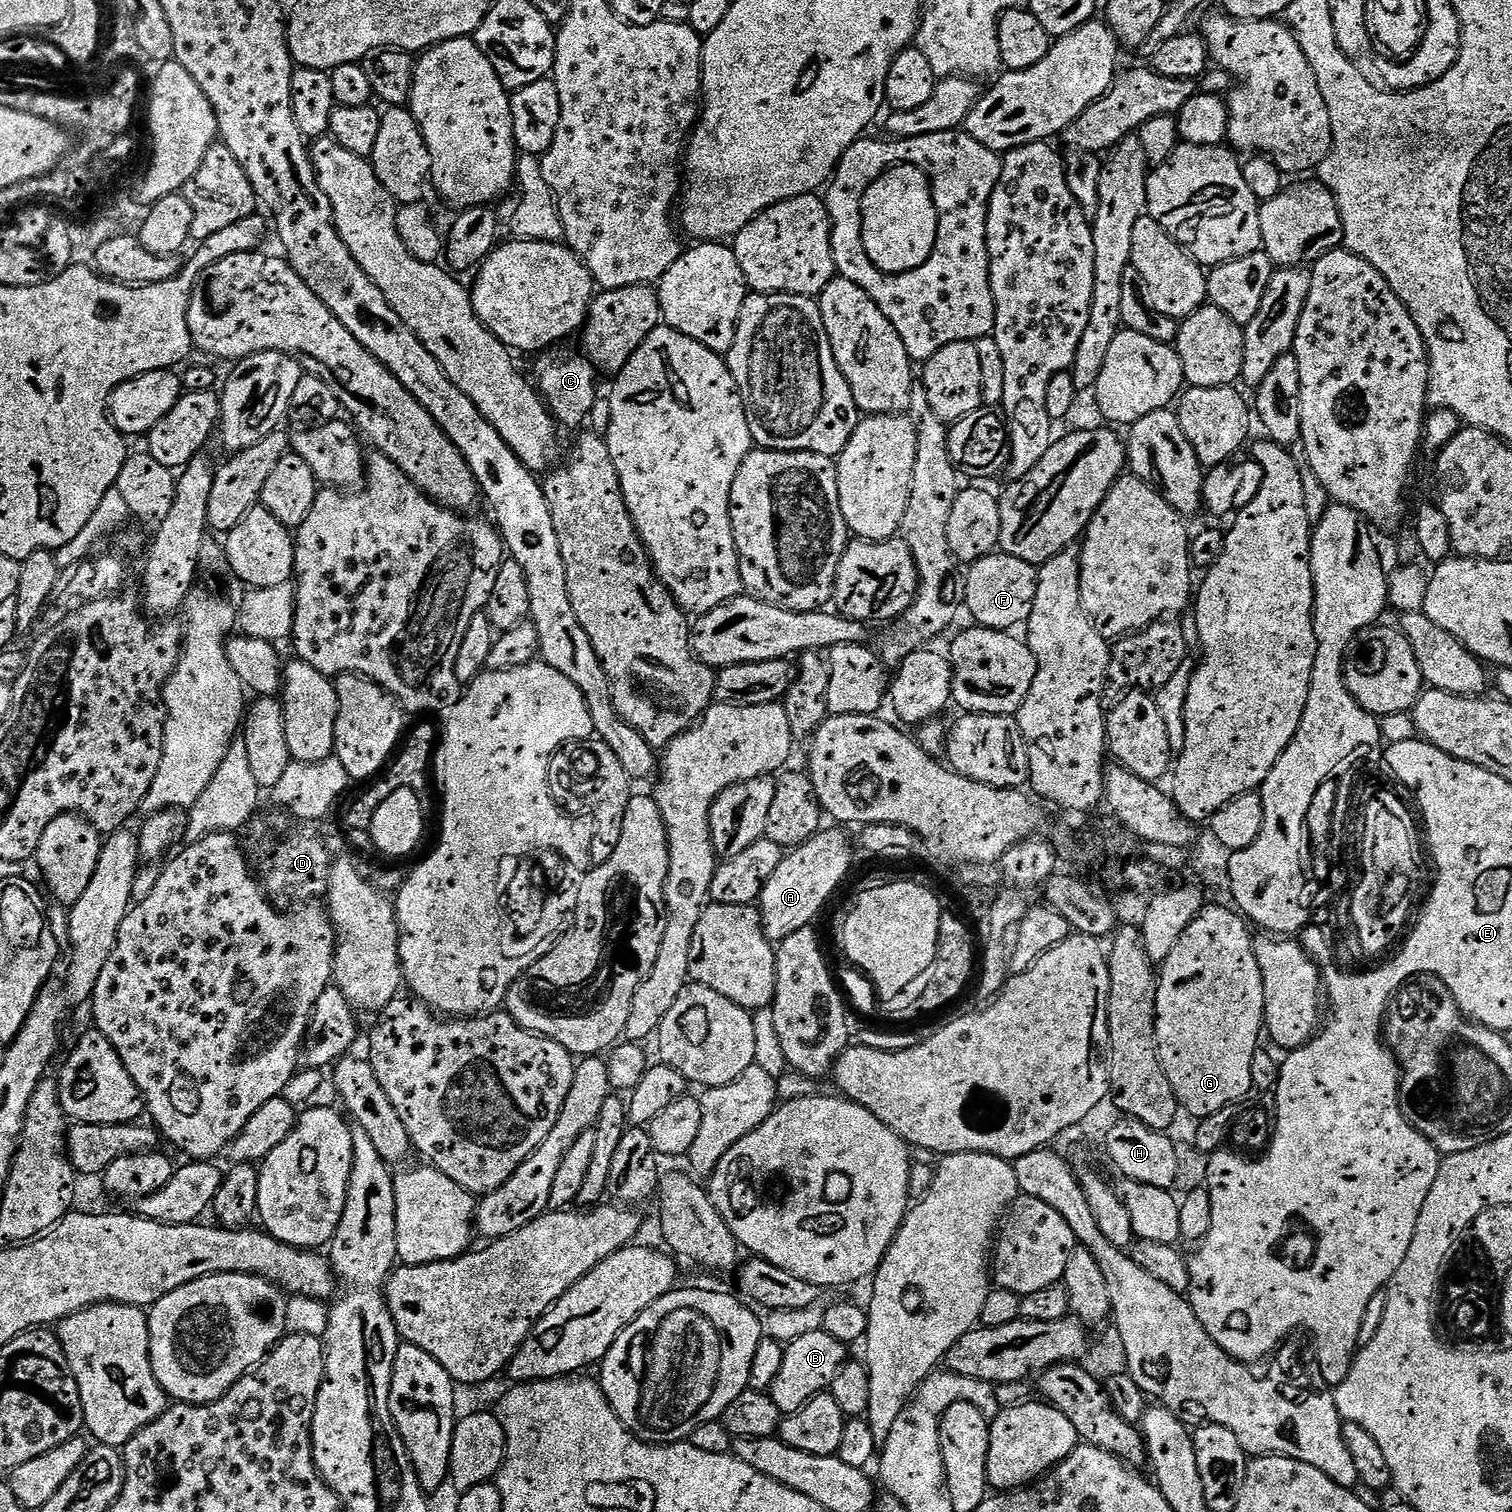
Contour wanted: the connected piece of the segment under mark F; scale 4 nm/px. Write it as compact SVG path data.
M1002 551L991 552L982 557L967 569L963 577L964 608L973 616L975 623L982 628L993 628L999 632L1016 630L1016 627L1027 625L1030 614L1034 610L1034 598L1038 594L1038 568L1030 562L1022 562L1022 558L1014 558Z

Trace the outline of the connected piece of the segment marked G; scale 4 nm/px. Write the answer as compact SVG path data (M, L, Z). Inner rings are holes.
M1212 903L1205 906L1196 915L1194 922L1186 926L1186 934L1182 934L1182 938L1178 938L1178 946L1170 950L1170 958L1166 958L1158 968L1158 998L1156 999L1158 1058L1162 1062L1162 1070L1166 1070L1166 1078L1170 1078L1170 1086L1174 1086L1174 1094L1178 1098L1181 1109L1185 1113L1189 1112L1190 1115L1196 1116L1195 1118L1218 1114L1223 1107L1239 1105L1245 1099L1243 1096L1252 1088L1254 1054L1261 1047L1260 1036L1262 1040L1264 1032L1264 987L1262 986L1262 970L1258 968L1258 958L1254 958L1254 946L1252 945L1254 936L1253 933L1248 933L1249 925L1245 917L1239 911L1228 908L1219 908L1218 905Z

